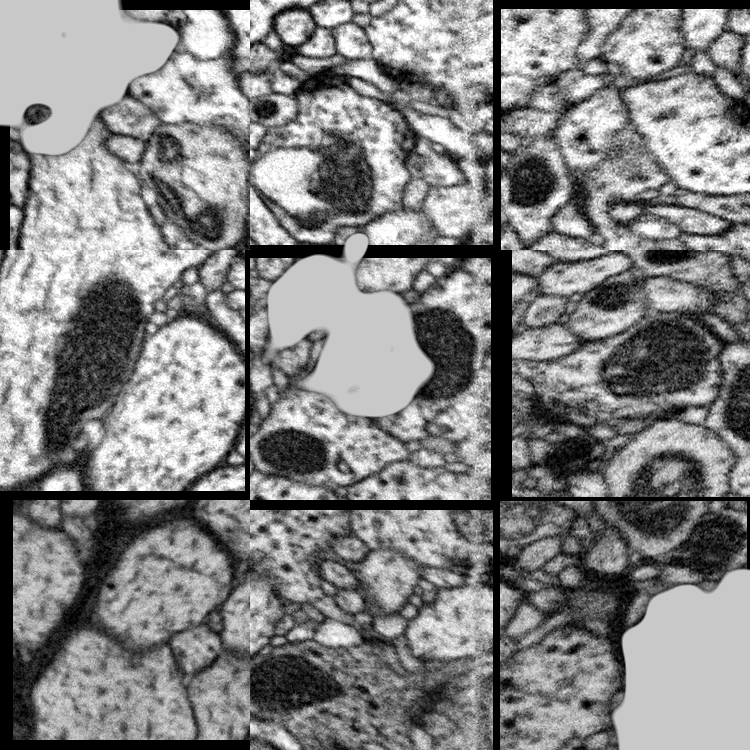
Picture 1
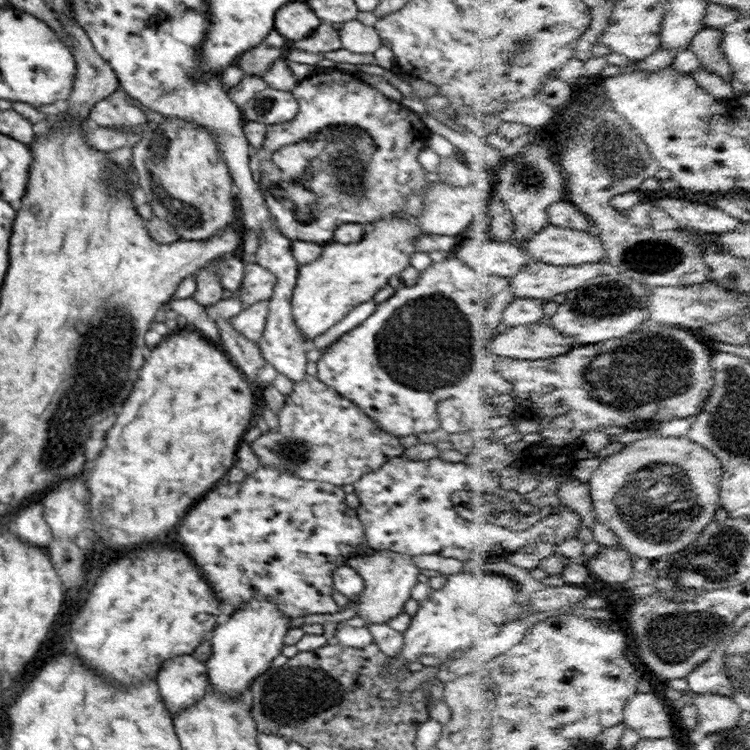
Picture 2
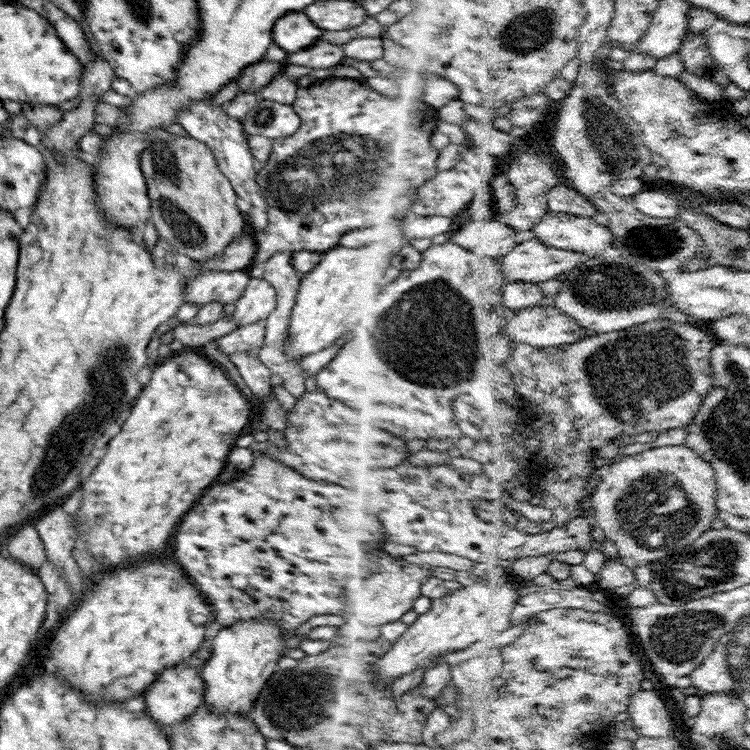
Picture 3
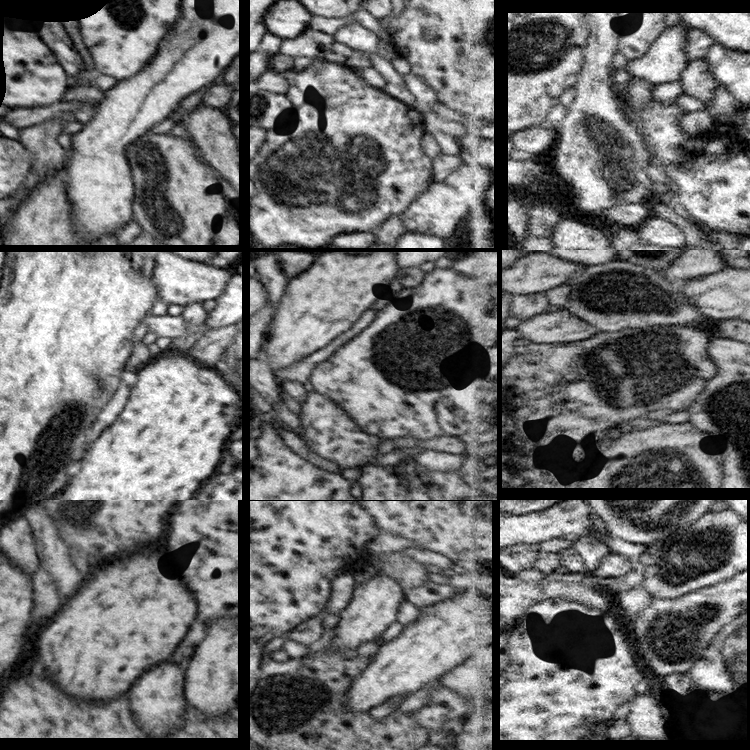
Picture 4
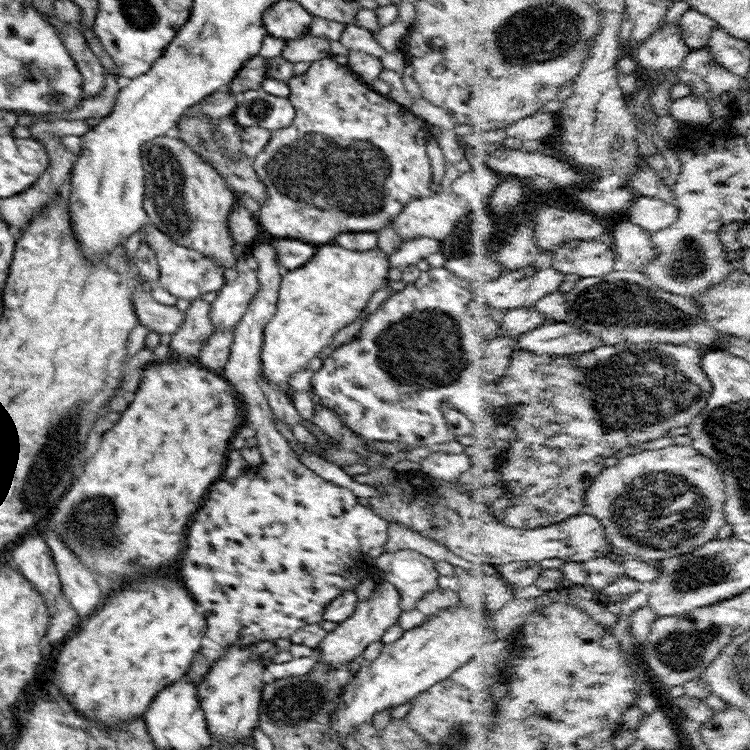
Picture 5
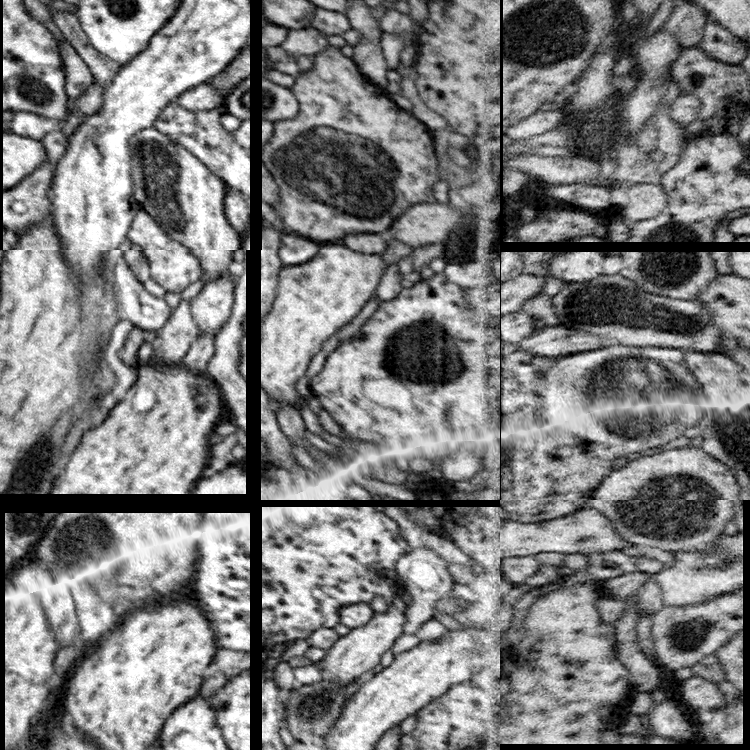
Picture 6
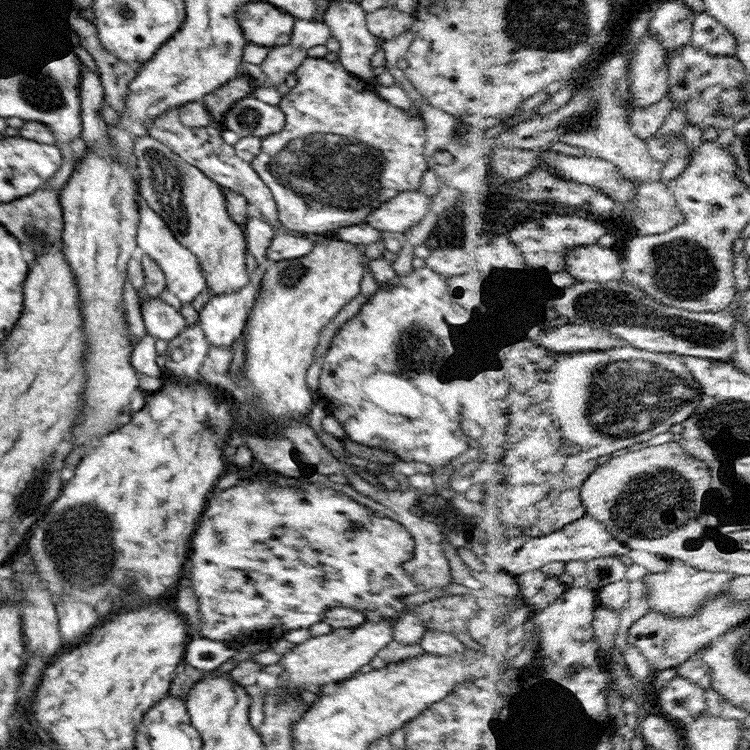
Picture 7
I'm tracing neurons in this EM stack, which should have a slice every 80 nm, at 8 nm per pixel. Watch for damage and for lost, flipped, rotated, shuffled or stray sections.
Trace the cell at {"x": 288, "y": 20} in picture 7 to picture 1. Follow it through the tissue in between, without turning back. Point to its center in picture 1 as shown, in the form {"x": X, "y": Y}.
{"x": 294, "y": 27}

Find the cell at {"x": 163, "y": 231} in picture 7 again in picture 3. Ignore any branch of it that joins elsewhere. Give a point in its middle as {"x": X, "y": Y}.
{"x": 224, "y": 287}

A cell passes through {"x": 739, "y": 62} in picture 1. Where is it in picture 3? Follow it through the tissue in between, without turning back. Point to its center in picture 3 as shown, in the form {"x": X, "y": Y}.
{"x": 696, "y": 52}

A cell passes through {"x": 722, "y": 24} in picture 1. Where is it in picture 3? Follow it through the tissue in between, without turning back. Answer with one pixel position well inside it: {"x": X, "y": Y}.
{"x": 671, "y": 25}

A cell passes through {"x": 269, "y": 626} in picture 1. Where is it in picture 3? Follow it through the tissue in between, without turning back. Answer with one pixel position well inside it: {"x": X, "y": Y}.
{"x": 245, "y": 656}

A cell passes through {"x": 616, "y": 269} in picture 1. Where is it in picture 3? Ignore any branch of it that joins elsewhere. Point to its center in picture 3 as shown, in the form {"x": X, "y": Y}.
{"x": 536, "y": 262}

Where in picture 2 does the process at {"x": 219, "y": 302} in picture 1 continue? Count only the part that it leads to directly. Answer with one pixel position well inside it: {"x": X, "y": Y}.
{"x": 247, "y": 356}

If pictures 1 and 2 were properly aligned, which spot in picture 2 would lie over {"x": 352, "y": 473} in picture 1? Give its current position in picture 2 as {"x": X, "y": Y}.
{"x": 355, "y": 472}

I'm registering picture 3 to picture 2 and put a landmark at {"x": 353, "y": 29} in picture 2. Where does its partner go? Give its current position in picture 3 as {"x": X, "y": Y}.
{"x": 359, "y": 36}

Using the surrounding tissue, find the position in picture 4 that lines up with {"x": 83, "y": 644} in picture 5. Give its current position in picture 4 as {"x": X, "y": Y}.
{"x": 62, "y": 634}

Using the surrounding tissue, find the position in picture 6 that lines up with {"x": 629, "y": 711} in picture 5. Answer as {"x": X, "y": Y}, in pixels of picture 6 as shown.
{"x": 632, "y": 696}

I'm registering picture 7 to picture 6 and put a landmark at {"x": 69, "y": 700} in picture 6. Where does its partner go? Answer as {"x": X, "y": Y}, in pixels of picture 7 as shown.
{"x": 42, "y": 694}

